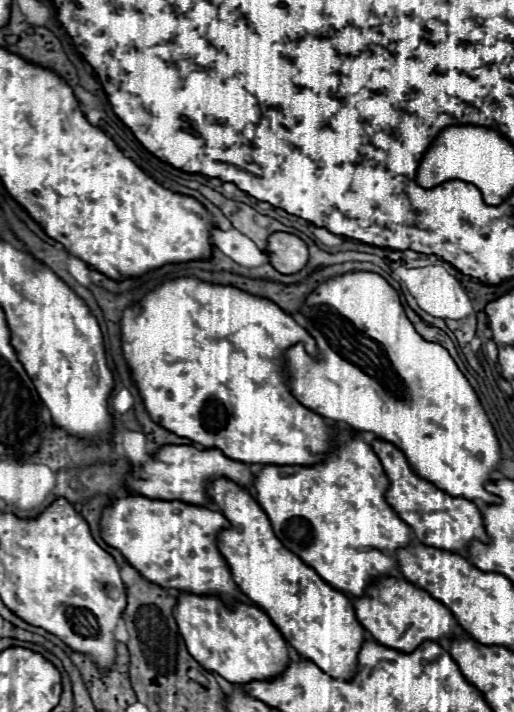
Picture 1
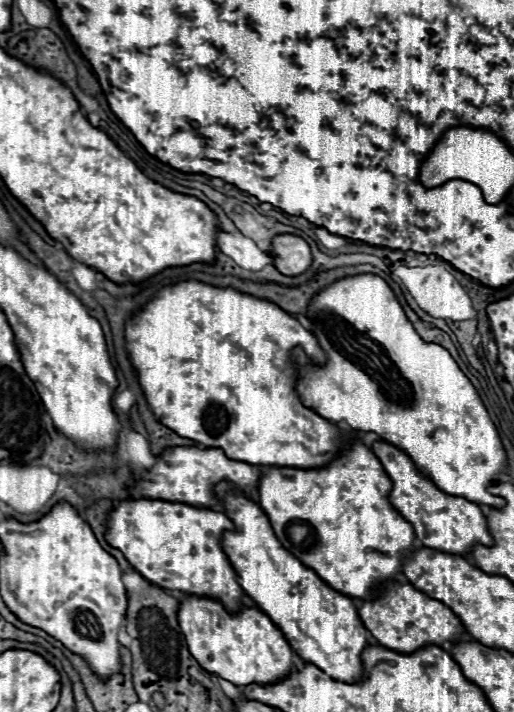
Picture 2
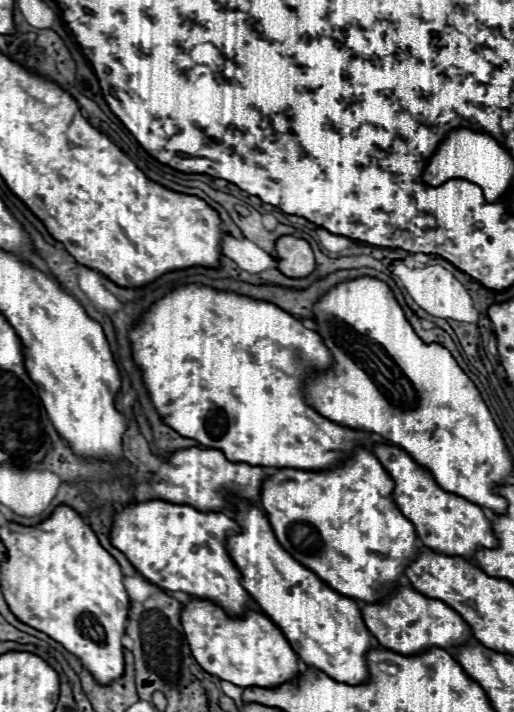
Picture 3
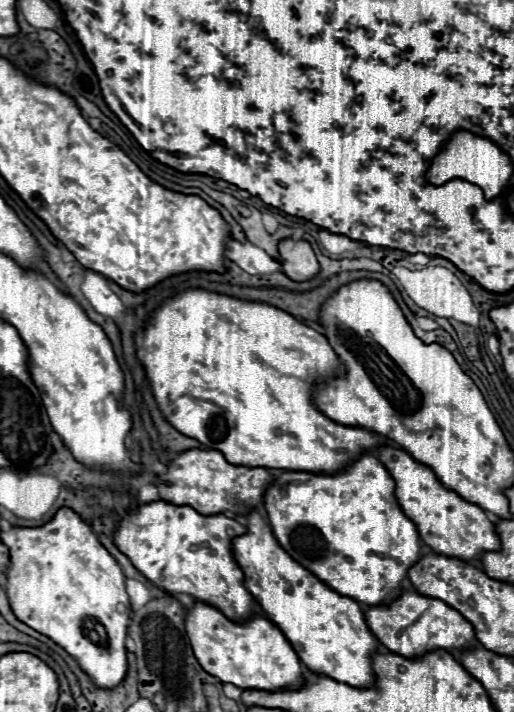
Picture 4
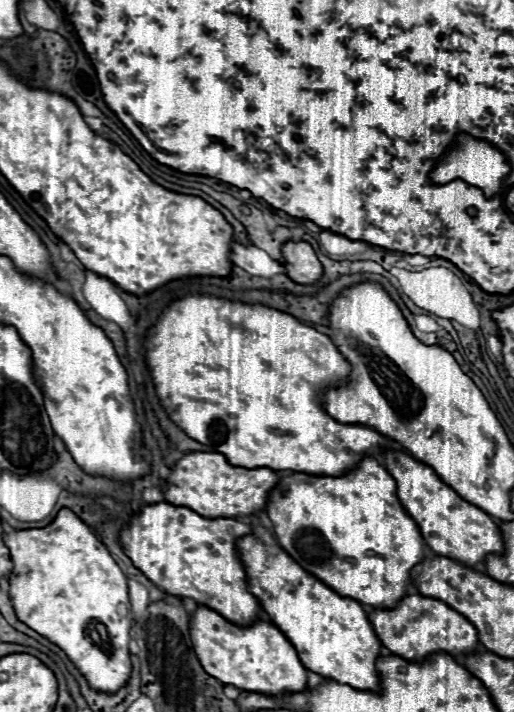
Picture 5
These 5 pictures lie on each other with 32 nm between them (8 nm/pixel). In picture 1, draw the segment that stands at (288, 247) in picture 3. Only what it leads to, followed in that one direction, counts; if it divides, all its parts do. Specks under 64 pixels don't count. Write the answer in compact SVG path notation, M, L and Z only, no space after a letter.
M276 232L268 238L270 264L282 274L296 274L308 264L308 246L298 236Z

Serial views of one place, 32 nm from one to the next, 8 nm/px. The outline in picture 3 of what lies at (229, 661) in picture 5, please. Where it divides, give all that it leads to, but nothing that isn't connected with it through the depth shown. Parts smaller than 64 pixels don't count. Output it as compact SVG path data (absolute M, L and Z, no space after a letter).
M194 598L182 608L182 626L198 664L220 680L232 682L240 688L278 688L300 676L296 652L278 626L264 614L252 610L242 618L230 618L220 606Z

